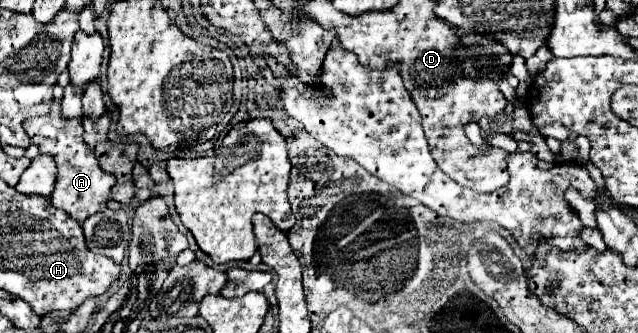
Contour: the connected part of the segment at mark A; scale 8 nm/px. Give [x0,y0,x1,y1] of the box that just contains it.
[23,104,115,222]

